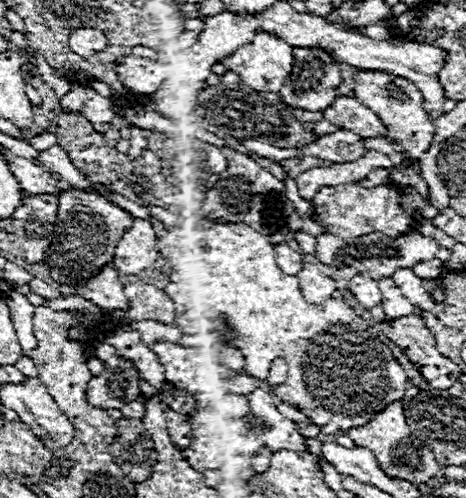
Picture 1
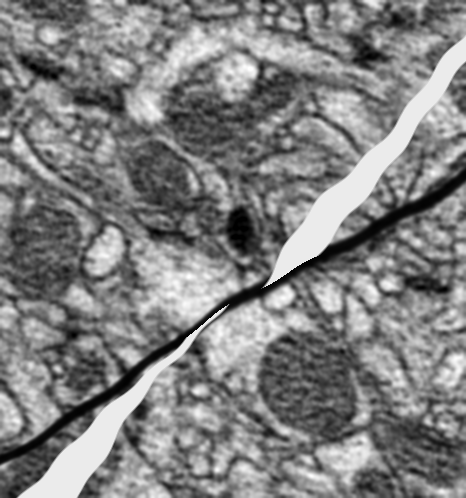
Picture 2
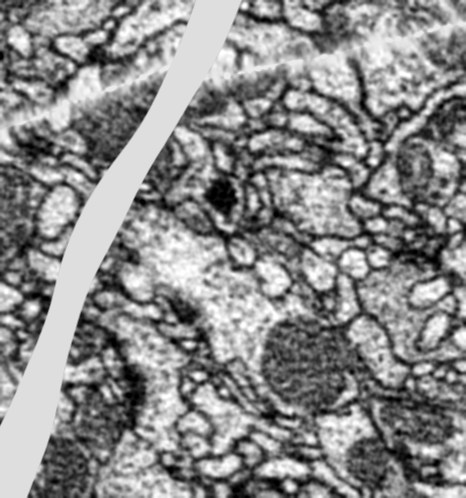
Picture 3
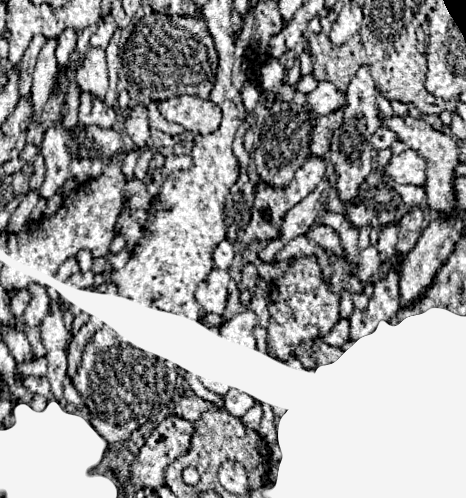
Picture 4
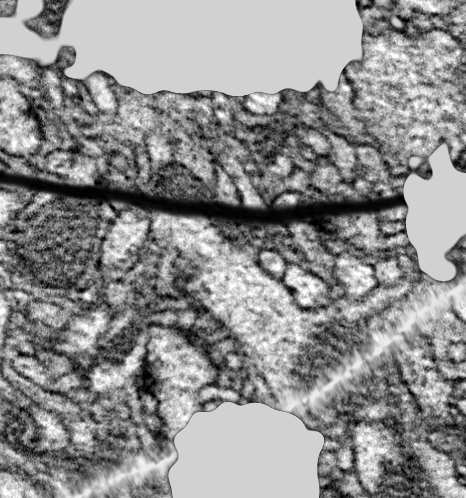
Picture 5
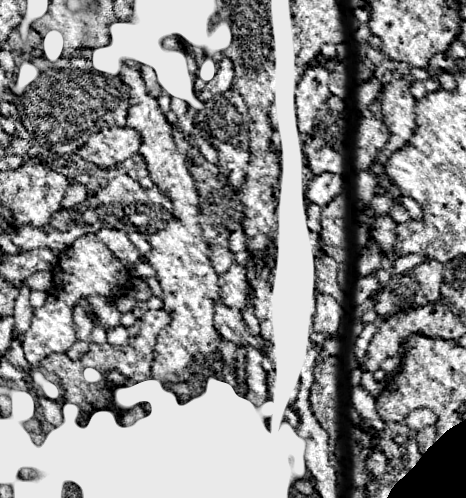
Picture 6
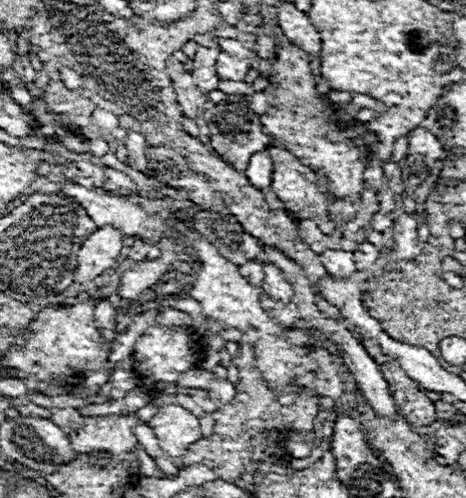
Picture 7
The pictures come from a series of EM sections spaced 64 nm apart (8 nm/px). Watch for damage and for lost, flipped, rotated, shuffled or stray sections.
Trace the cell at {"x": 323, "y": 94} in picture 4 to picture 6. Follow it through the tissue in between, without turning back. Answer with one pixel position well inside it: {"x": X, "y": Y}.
{"x": 220, "y": 83}

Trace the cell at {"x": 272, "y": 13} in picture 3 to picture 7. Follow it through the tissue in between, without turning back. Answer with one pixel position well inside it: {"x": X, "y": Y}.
{"x": 266, "y": 49}

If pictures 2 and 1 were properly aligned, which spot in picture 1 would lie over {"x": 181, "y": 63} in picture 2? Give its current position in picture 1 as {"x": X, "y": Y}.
{"x": 213, "y": 56}

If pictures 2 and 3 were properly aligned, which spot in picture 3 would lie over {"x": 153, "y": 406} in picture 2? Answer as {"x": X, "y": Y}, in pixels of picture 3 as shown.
{"x": 152, "y": 391}

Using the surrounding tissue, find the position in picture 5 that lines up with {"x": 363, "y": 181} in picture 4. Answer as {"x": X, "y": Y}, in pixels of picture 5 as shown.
{"x": 255, "y": 145}

